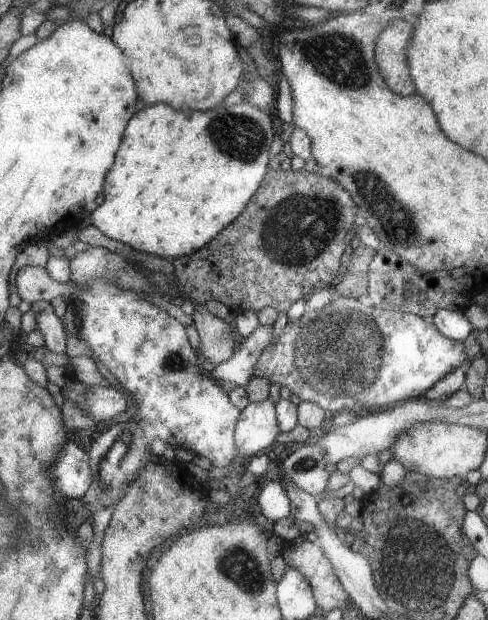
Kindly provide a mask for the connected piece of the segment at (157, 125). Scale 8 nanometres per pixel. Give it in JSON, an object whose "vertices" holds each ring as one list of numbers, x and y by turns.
{"vertices":[[167,103,148,105,137,111,124,130,115,164,102,190,104,201,93,213,91,225,136,251,162,259,189,258,244,212,267,172,273,138,271,118,251,103,208,111,178,111]]}

